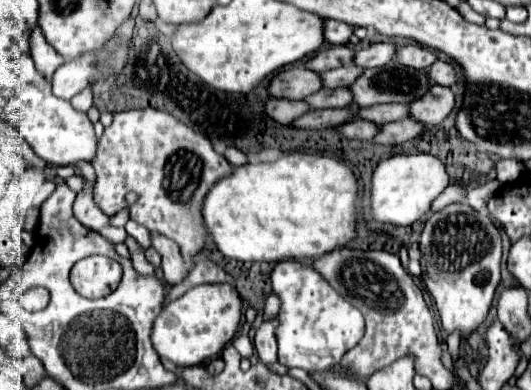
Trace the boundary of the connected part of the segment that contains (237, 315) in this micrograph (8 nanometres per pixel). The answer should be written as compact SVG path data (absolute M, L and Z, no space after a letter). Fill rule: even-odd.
M197 285L179 299L167 303L151 329L151 343L159 357L173 361L177 367L201 365L205 359L219 355L233 339L241 321L241 297L227 285Z

